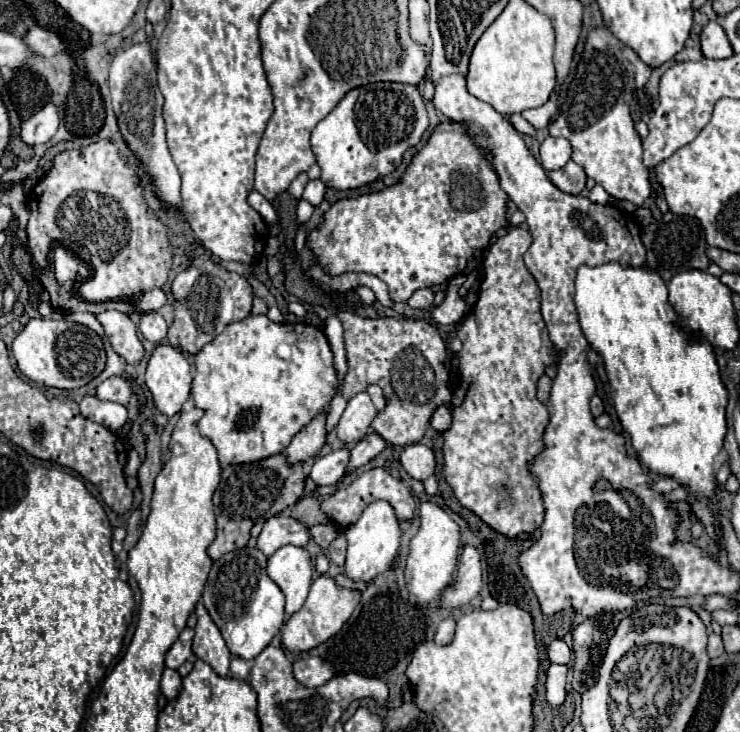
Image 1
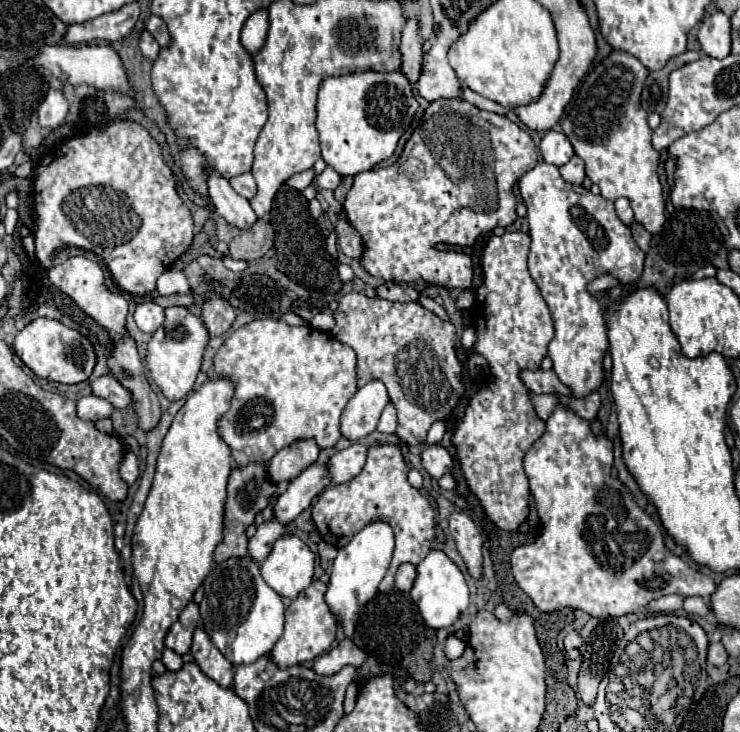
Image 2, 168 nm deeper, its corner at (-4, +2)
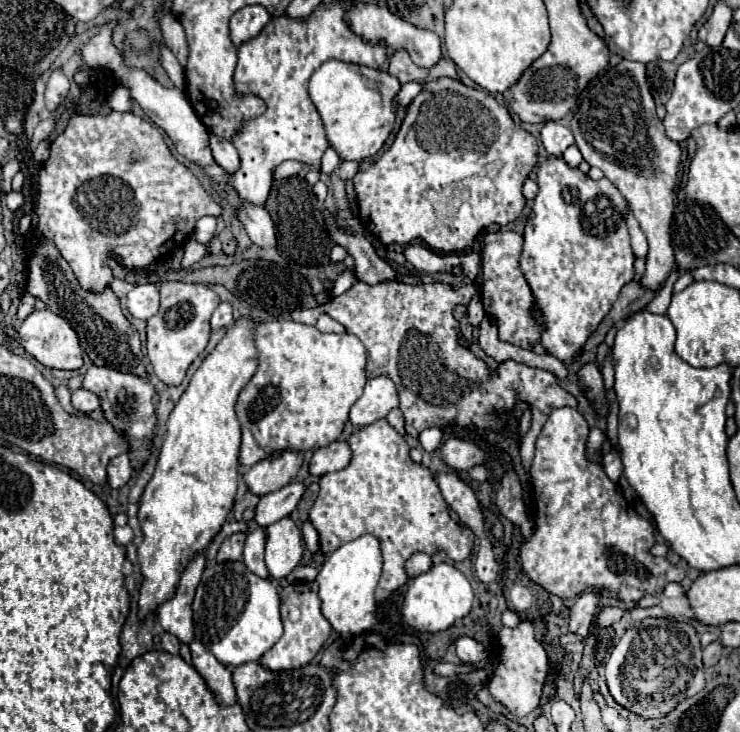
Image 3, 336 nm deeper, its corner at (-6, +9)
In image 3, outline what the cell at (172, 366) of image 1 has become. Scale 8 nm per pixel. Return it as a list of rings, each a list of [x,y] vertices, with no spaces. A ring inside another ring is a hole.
[[[162,283],[160,285],[160,311],[148,319],[148,359],[156,377],[166,385],[180,385],[192,361],[206,349],[210,339],[210,317],[218,307],[218,295],[206,285],[188,283]]]

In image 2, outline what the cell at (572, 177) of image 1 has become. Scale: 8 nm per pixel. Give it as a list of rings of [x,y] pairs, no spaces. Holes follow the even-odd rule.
[[[572,156],[570,162],[566,162],[564,166],[560,166],[560,174],[566,182],[570,184],[582,184],[584,180],[584,162],[578,156]]]

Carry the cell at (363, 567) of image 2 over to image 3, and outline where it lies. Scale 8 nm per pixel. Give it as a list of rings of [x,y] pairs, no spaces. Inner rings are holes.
[[[364,533],[358,539],[338,547],[322,565],[316,581],[320,585],[322,615],[338,631],[340,637],[356,637],[366,633],[376,623],[376,601],[374,589],[382,571],[380,539]]]

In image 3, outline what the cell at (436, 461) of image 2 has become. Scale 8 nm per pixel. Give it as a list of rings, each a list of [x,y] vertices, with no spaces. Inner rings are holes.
[[[456,437],[444,441],[438,451],[440,451],[444,465],[454,471],[466,471],[484,461],[482,449],[478,449],[474,443],[468,443],[468,441],[456,439]]]

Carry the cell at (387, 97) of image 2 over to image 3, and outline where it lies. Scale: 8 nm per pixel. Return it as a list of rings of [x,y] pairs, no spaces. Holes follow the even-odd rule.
[[[336,59],[322,63],[314,71],[310,79],[310,99],[324,121],[330,147],[340,155],[342,161],[362,163],[382,149],[394,129],[398,109],[396,95],[400,87],[400,81],[392,79],[392,75],[388,75],[384,69],[370,69]]]

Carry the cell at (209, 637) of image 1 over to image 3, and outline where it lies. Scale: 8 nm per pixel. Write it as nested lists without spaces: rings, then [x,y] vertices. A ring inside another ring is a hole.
[[[192,641],[190,643],[190,651],[192,651],[192,665],[206,679],[208,687],[214,691],[218,701],[222,705],[236,703],[232,671],[228,667],[224,667],[212,655],[212,651],[208,651],[208,647],[204,647],[204,643],[200,643],[200,641]]]

